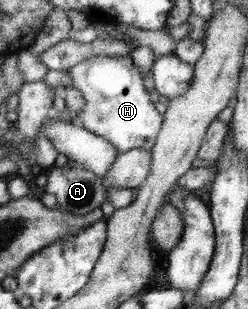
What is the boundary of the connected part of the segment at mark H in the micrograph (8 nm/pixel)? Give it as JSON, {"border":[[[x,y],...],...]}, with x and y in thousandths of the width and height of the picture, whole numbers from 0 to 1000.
{"border":[[[379,181],[298,207],[266,230],[286,249],[278,278],[234,282],[214,324],[218,372],[270,366],[262,304],[274,291],[327,298],[343,340],[319,356],[331,411],[452,463],[476,498],[573,479],[609,489],[657,405],[649,369],[581,282],[577,239],[516,181]]]}

